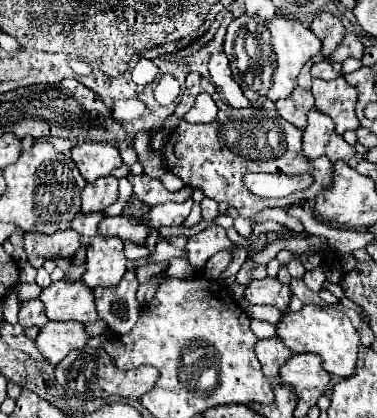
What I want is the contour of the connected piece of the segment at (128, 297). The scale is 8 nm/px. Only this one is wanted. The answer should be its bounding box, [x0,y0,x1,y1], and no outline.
[93,267,140,335]

